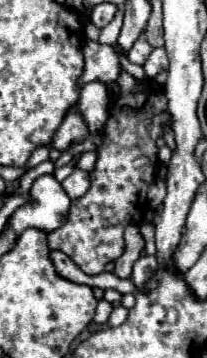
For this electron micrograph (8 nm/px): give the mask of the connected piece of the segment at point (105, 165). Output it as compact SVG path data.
M121 71L119 79L115 81L119 85L119 95L113 101L111 115L103 127L101 133L101 145L97 149L97 163L93 167L91 175L91 187L89 191L71 201L71 209L67 215L67 221L51 231L47 235L49 247L59 249L67 253L85 273L97 275L103 271L105 263L111 259L117 259L123 253L123 231L127 225L141 225L145 215L147 215L147 191L149 185L155 181L155 171L157 171L157 139L163 137L163 129L171 127L171 113L167 111L167 97L161 87L151 83L149 79L135 79L131 73Z

